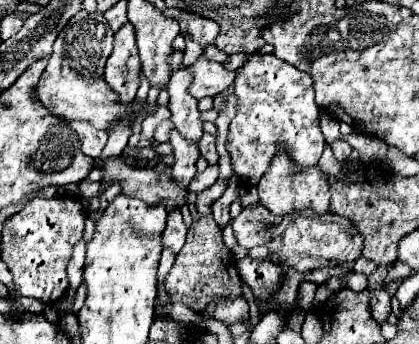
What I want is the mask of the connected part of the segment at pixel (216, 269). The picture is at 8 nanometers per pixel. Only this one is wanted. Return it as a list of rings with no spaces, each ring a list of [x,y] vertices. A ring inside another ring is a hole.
[[[232,94],[226,97],[226,106],[218,113],[218,118],[215,122],[218,129],[216,148],[218,155],[220,155],[220,159],[218,159],[220,175],[218,175],[218,179],[216,179],[216,183],[212,187],[208,187],[202,193],[198,193],[196,209],[198,209],[200,221],[192,223],[192,227],[188,229],[188,239],[186,239],[182,251],[176,255],[176,263],[174,263],[174,267],[170,269],[170,273],[166,275],[166,281],[164,281],[164,287],[166,287],[168,295],[170,295],[170,299],[172,301],[182,301],[186,307],[190,307],[196,313],[202,313],[210,303],[218,303],[218,299],[222,299],[222,297],[236,299],[236,297],[242,295],[240,275],[236,271],[236,259],[234,259],[232,251],[224,245],[222,229],[212,219],[212,209],[210,209],[210,203],[222,195],[222,191],[226,189],[228,179],[232,177],[232,167],[228,163],[230,155],[228,155],[225,146],[228,127],[235,115],[236,97]]]

